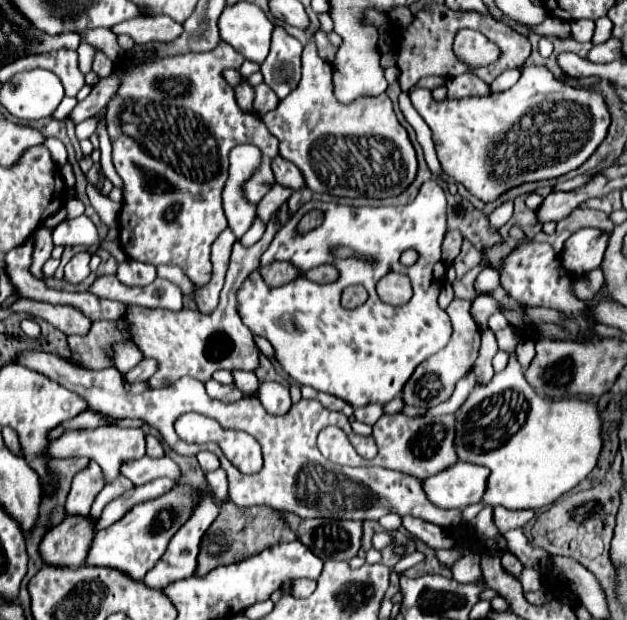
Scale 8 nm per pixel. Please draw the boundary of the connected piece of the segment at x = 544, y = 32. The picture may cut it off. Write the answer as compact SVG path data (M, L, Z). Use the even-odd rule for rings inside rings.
M547 16L543 26L533 26L531 30L535 30L539 36L557 36L557 38L571 38L571 30L569 24L559 20L559 18L551 18Z

